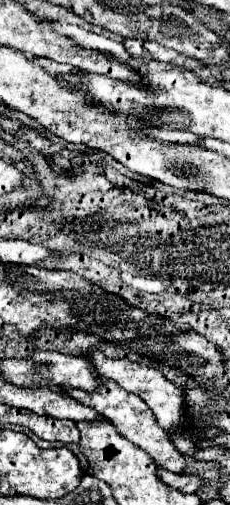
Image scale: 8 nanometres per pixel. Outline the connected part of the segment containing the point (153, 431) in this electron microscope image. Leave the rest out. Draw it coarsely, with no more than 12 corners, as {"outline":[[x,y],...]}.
{"outline":[[111,380],[99,390],[63,388],[169,472],[185,456],[139,396]]}

